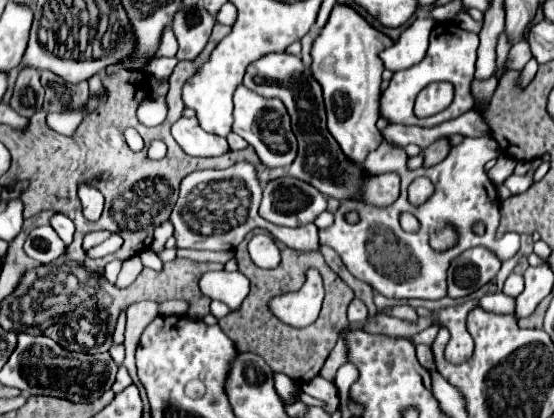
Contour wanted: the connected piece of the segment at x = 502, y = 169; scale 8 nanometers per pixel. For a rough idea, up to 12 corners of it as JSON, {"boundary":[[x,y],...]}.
{"boundary":[[502,154],[496,166],[488,170],[496,186],[512,174],[516,160]]}

